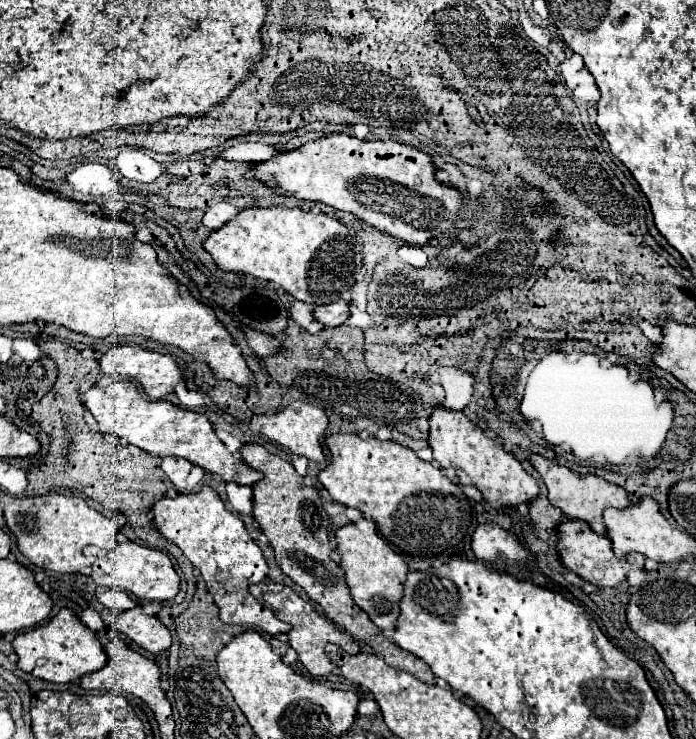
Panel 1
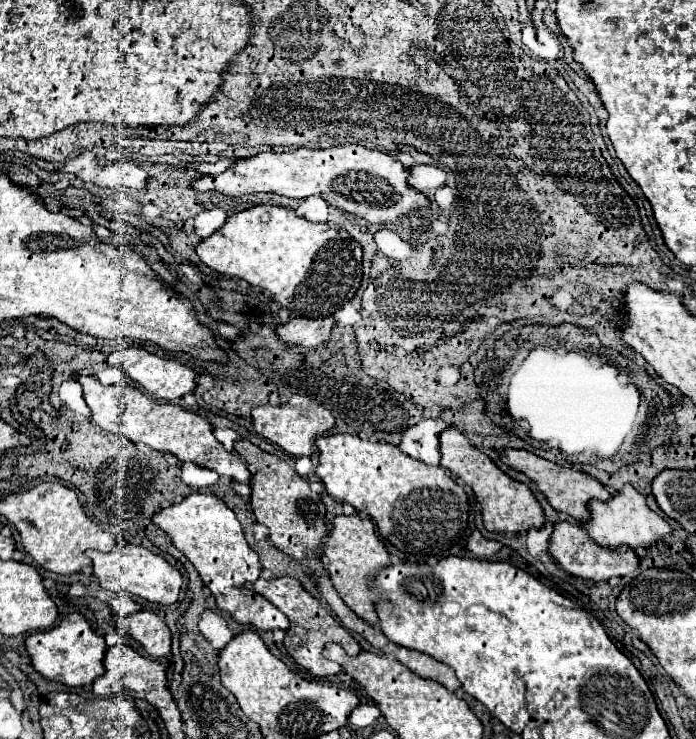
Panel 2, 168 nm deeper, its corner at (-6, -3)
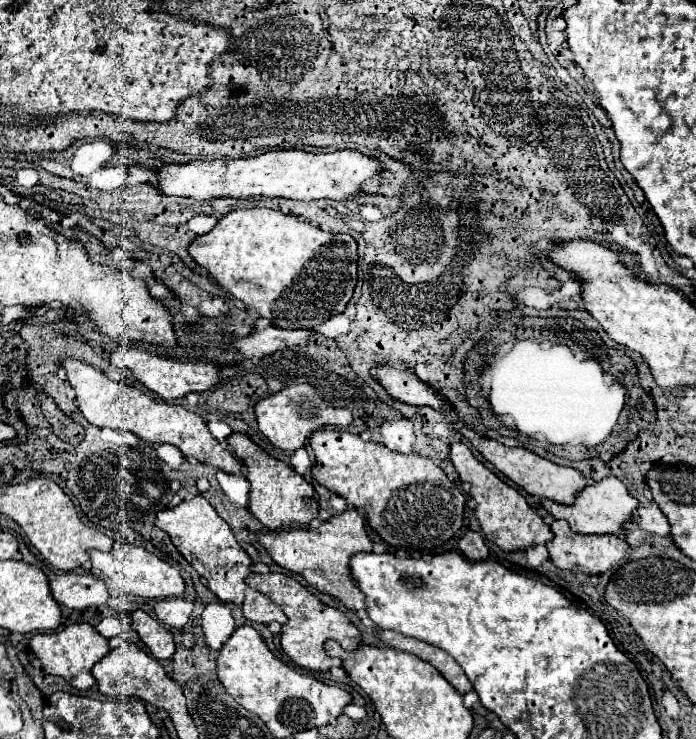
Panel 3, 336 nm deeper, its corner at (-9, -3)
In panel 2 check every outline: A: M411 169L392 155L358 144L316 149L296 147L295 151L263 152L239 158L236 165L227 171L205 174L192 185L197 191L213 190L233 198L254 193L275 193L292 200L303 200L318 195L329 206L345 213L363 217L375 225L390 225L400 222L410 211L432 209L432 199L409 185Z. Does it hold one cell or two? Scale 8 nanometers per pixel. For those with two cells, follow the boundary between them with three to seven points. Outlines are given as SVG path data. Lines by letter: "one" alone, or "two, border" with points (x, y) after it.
A: one

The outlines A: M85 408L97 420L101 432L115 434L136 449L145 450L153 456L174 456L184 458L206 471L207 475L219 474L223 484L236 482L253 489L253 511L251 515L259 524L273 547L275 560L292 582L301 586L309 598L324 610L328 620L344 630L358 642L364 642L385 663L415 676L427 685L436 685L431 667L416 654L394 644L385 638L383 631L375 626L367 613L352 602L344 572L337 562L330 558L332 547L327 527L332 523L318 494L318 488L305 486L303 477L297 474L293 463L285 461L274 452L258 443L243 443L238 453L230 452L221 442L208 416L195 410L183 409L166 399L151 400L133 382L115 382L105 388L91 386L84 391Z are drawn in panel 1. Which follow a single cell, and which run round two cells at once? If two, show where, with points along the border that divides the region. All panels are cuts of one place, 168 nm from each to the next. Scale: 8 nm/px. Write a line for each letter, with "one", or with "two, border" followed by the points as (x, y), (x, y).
A: two, border (239, 452), (240, 457), (245, 462), (262, 474), (252, 486)

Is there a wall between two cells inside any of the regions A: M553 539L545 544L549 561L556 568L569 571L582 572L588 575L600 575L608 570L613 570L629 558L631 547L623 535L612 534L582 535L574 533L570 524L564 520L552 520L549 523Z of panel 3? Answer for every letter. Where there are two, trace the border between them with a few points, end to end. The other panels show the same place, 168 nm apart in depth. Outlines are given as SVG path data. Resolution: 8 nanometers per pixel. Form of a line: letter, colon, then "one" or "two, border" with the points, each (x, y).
A: one

